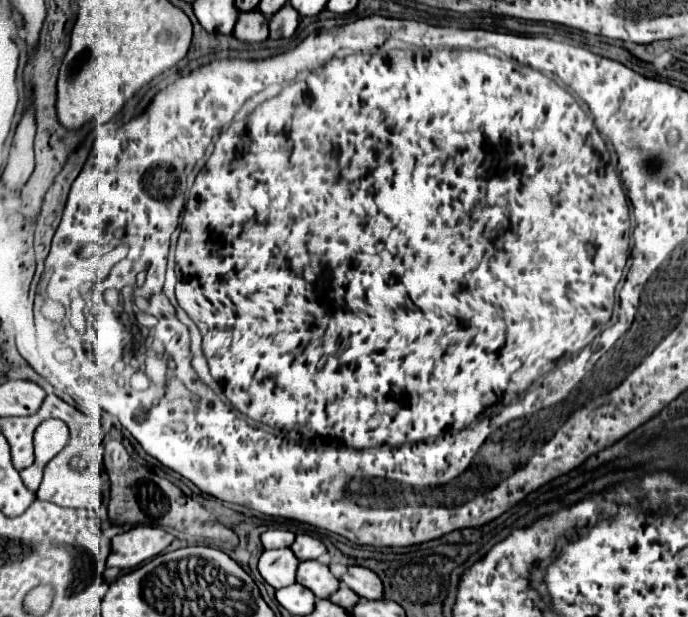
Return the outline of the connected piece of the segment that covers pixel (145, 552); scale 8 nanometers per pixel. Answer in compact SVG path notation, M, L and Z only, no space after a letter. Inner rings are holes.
M135 526L129 532L111 538L111 554L107 566L117 566L123 570L137 568L145 560L161 554L173 540L173 534L163 528Z

